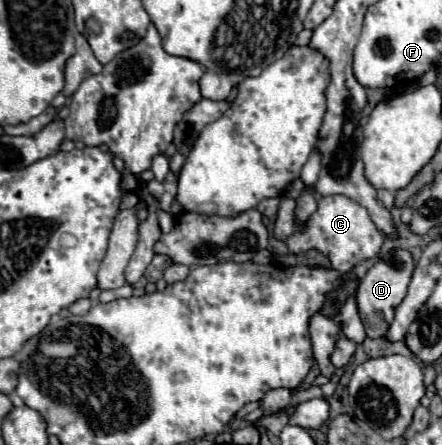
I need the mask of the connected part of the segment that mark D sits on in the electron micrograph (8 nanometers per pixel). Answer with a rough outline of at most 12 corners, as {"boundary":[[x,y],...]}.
{"boundary":[[403,249],[379,259],[355,293],[367,337],[383,337],[415,263]]}

